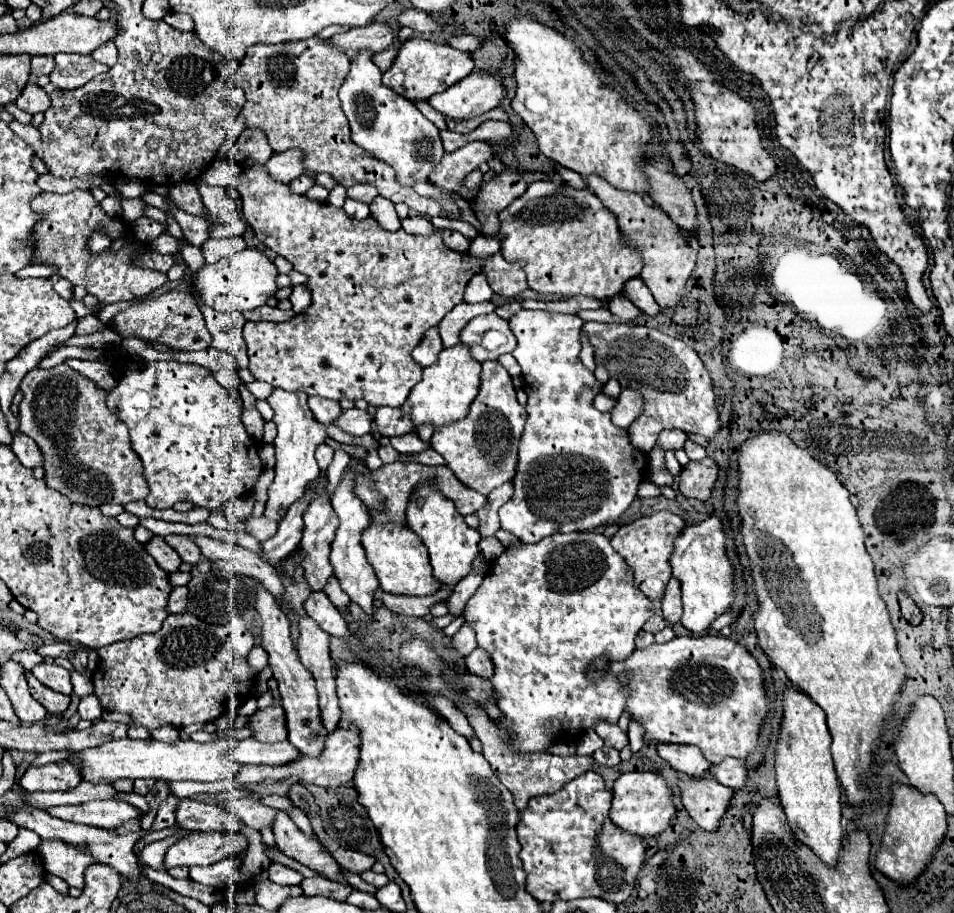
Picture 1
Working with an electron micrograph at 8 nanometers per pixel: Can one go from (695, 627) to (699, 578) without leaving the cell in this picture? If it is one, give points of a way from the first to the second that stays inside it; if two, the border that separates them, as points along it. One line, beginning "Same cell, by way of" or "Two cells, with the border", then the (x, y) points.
Same cell, by way of (710, 609)

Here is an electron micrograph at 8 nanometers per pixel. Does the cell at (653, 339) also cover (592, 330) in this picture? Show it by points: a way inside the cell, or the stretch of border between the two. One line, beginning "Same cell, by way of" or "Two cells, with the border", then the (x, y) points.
Same cell, by way of (605, 330)

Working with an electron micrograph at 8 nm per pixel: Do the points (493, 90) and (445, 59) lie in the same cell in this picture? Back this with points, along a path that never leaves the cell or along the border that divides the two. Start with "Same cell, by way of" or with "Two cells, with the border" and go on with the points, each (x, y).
Two cells, with the border (428, 100), (432, 98), (432, 95), (440, 94), (448, 89), (448, 87), (459, 83), (464, 77), (471, 75), (474, 71)

